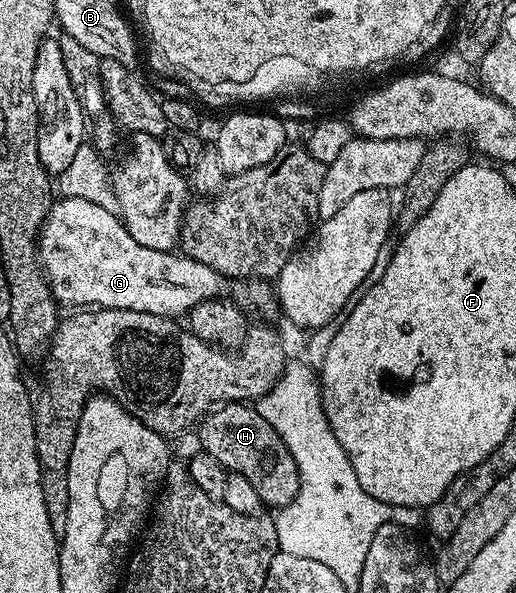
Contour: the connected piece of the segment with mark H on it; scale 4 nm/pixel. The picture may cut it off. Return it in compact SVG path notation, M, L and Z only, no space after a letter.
M225 402L204 415L197 431L199 448L213 455L227 472L246 477L265 506L279 509L296 497L300 477L294 459L257 408L243 402Z

